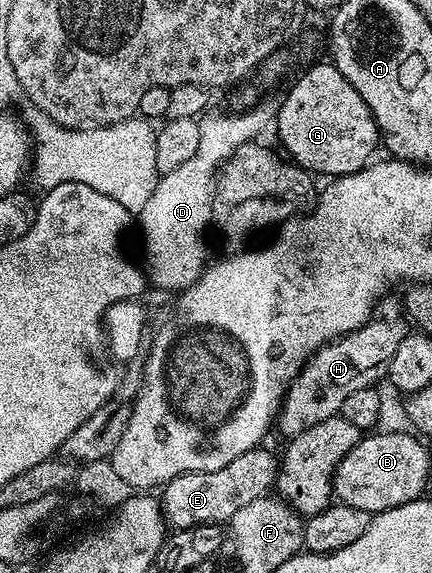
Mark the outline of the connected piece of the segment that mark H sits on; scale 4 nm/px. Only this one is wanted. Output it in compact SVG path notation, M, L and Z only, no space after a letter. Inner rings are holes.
M398 309L376 316L346 336L323 346L292 378L276 416L276 428L292 437L325 419L338 416L341 404L356 391L376 386L386 376L393 354L411 332L410 320Z

